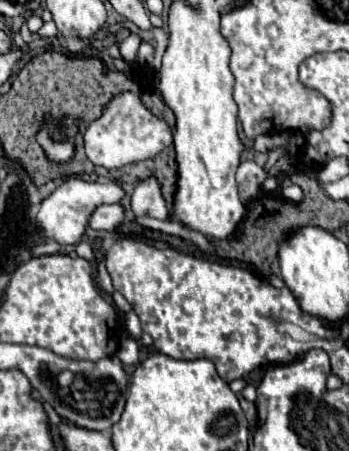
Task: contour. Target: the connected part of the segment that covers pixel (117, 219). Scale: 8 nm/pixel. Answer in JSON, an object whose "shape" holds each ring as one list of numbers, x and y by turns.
{"shape":[[104,204,96,208,96,212,90,218,90,228,94,230,116,230,124,220,124,206,122,204]]}

